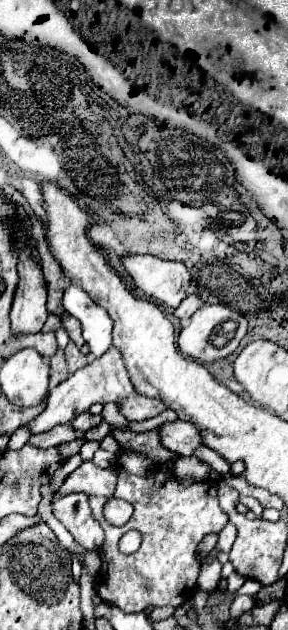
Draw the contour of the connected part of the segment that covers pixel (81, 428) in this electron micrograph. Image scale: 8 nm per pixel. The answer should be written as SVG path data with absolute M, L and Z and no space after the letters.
M84 411L84 413L76 415L76 417L72 419L72 423L70 423L70 425L72 425L78 433L84 433L84 431L88 431L88 429L96 427L100 421L102 421L102 417L100 417L100 415L90 415L88 411Z

